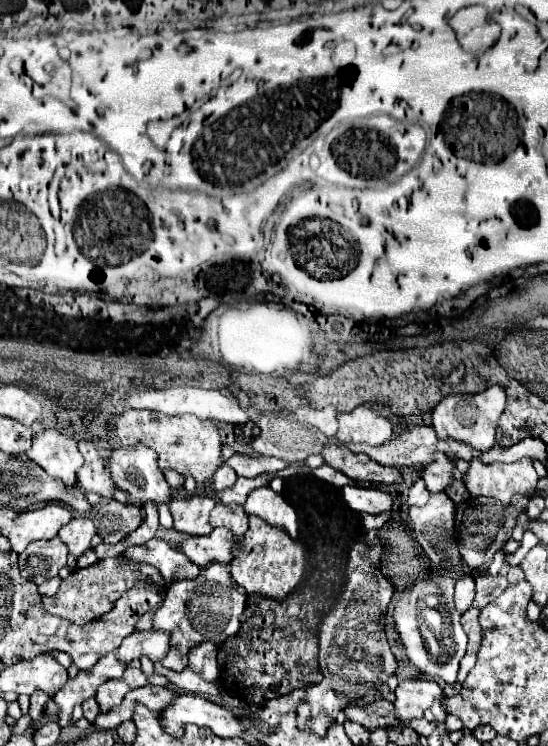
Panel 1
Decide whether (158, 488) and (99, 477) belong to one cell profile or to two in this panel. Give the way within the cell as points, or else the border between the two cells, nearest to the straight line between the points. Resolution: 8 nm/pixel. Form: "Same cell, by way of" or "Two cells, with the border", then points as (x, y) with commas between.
Two cells, with the border (107, 464), (107, 470), (110, 472), (112, 479), (116, 482), (116, 485), (120, 489), (123, 489), (127, 493), (130, 503)

